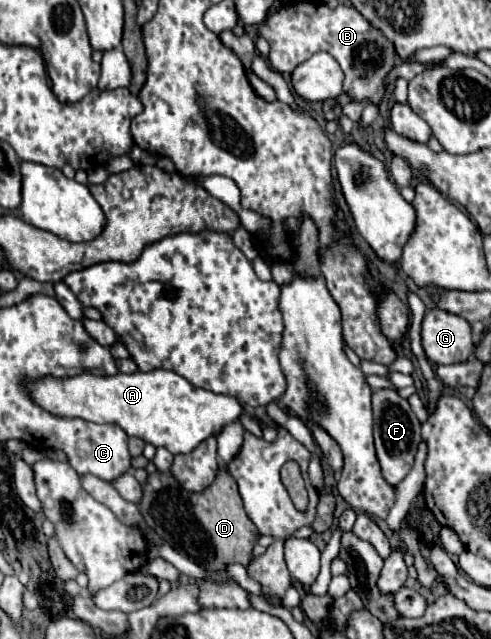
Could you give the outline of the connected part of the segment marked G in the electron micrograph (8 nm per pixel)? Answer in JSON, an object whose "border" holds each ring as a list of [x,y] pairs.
{"border":[[[433,308],[425,314],[421,340],[431,364],[465,362],[475,348],[471,324],[441,308]]]}

